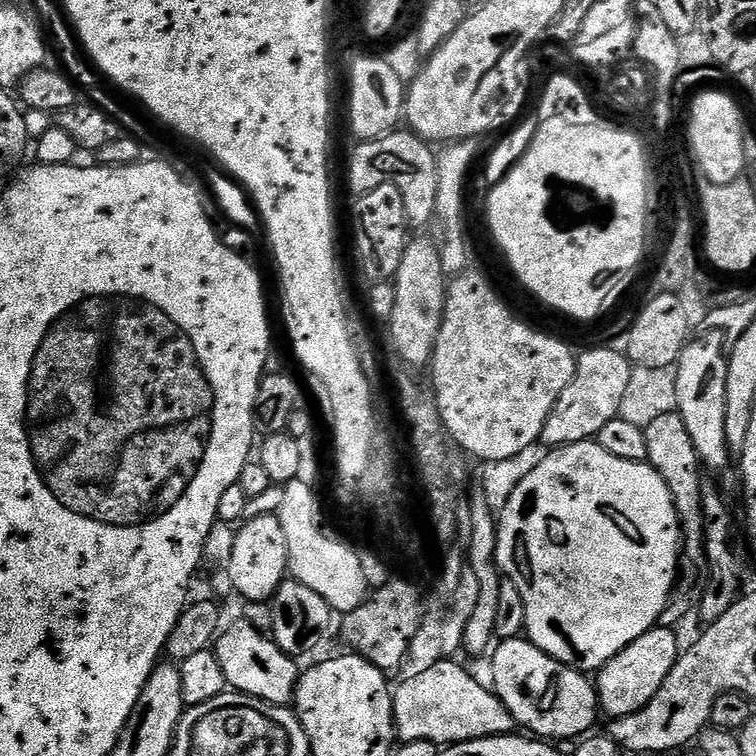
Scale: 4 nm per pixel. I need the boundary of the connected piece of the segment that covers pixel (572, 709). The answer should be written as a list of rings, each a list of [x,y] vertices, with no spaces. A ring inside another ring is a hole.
[[[527,638],[500,640],[491,656],[491,687],[519,727],[521,724],[529,728],[524,729],[529,733],[552,742],[568,740],[571,736],[580,738],[593,731],[598,701],[593,681],[585,673],[550,658]]]

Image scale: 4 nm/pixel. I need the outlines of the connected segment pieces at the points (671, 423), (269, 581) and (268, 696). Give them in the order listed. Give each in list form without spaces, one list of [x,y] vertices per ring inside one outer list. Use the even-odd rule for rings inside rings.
[[[673,411],[659,415],[654,422],[644,429],[646,434],[647,463],[666,482],[666,490],[670,490],[670,498],[674,502],[674,510],[680,519],[682,536],[682,556],[685,561],[696,564],[705,559],[703,544],[702,514],[702,465],[694,450],[694,441],[686,431],[686,422],[682,422],[679,412]]]
[[[279,515],[259,516],[239,525],[226,571],[231,587],[236,587],[237,594],[245,601],[271,601],[278,586],[288,576],[286,534],[282,534]]]
[[[238,622],[227,628],[228,625],[219,633],[214,651],[222,666],[222,674],[226,674],[228,688],[267,704],[291,705],[296,695],[296,681],[301,673],[301,669],[296,668],[297,661],[287,656],[275,640],[250,624]]]

